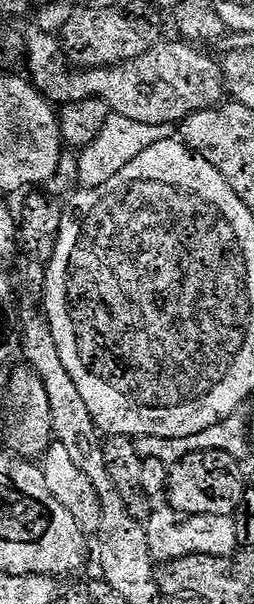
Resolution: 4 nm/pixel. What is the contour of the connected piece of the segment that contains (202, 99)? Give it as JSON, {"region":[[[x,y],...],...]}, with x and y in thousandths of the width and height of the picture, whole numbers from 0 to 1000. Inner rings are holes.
{"region":[[[130,55],[94,63],[94,73],[114,83],[110,113],[130,113],[122,139],[177,159],[177,166],[220,171],[228,175],[276,174],[346,161],[382,161],[429,172],[433,182],[484,197],[531,197],[531,204],[594,204],[598,207],[693,209],[728,194],[803,180],[850,180],[890,166],[894,152],[874,109],[807,88],[787,88],[787,79],[732,71],[724,66],[638,66],[602,75],[594,84],[547,91],[531,98],[461,108],[406,109],[390,114],[319,114],[280,111],[256,91],[244,70],[205,61],[193,55]]]}

